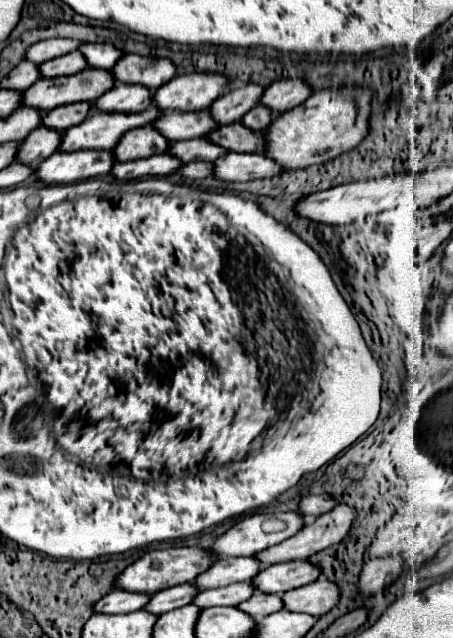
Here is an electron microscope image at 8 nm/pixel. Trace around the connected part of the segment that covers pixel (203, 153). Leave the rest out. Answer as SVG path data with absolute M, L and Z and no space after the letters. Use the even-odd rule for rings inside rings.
M199 137L199 139L171 143L167 153L181 159L181 163L189 163L189 161L213 161L217 159L217 155L225 155L227 151L213 143L207 143L205 137Z

